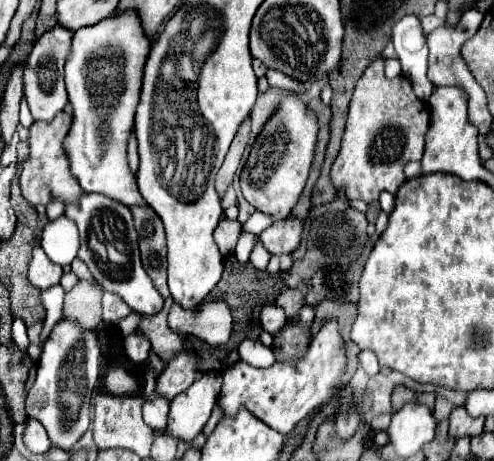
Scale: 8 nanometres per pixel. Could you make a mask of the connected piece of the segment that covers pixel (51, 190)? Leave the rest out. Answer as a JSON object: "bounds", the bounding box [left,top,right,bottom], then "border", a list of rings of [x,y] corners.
{"bounds":[19,112,85,208],"border":[[[59,112],[53,122],[33,122],[33,126],[29,128],[31,152],[29,152],[27,162],[23,164],[19,186],[21,186],[23,198],[33,208],[37,208],[39,204],[49,206],[49,202],[53,202],[53,200],[61,200],[65,206],[75,204],[75,202],[79,202],[81,194],[85,194],[83,190],[79,190],[79,184],[69,170],[69,158],[63,148],[63,142],[71,130],[71,124],[73,124],[73,118],[65,112]]]}

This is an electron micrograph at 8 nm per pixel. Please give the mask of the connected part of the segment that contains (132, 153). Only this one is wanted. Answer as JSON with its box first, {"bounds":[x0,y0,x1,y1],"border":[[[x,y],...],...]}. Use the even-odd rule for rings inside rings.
{"bounds":[127,131,139,173],"border":[[[134,131],[129,136],[128,146],[127,146],[127,156],[129,161],[129,167],[133,173],[136,173],[139,168],[139,155],[138,155],[138,143],[136,139],[136,134]]]}

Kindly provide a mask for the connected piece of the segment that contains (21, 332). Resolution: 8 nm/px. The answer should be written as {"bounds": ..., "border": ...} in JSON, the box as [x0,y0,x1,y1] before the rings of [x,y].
{"bounds":[11,320,29,350],"border":[[[13,320],[13,328],[11,328],[11,340],[15,342],[15,346],[19,350],[27,350],[29,346],[29,338],[27,338],[27,328],[23,324],[23,320]]]}

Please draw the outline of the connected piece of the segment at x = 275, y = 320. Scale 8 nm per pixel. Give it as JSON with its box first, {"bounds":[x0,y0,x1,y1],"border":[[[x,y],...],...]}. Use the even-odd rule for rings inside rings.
{"bounds":[261,302,285,334],"border":[[[267,302],[261,310],[261,326],[263,330],[267,330],[269,334],[275,334],[277,330],[281,330],[285,324],[285,312],[275,306],[273,302]]]}

